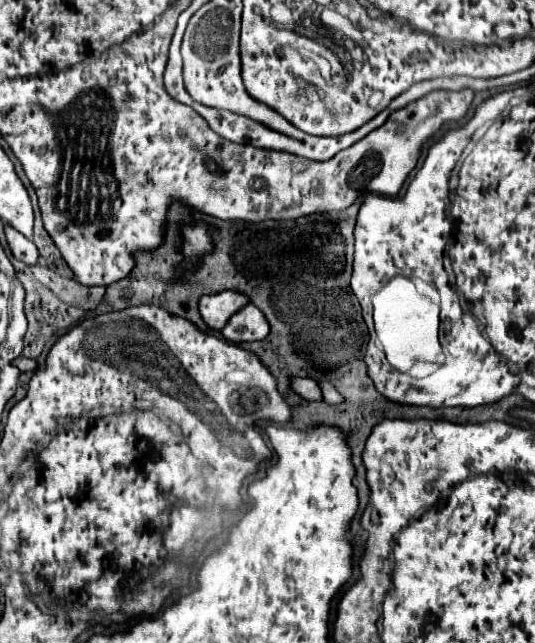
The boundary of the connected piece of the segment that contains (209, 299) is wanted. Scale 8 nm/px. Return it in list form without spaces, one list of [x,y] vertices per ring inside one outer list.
[[[221,291],[215,295],[203,295],[199,299],[199,311],[211,329],[223,329],[227,321],[247,303],[247,295],[239,291]]]

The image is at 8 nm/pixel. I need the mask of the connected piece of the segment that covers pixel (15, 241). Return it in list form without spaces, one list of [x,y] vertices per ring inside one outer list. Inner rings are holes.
[[[5,225],[5,237],[7,237],[7,243],[9,243],[9,249],[11,253],[23,261],[23,263],[35,263],[37,257],[39,257],[39,251],[35,249],[35,243],[29,241],[25,235],[21,235],[17,229],[13,229],[11,225]]]

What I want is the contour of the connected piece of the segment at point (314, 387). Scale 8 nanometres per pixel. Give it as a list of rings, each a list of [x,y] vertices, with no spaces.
[[[293,379],[293,389],[303,397],[303,399],[309,399],[309,401],[323,401],[323,395],[321,395],[321,387],[315,379]]]

